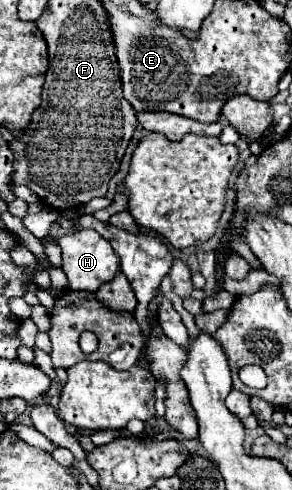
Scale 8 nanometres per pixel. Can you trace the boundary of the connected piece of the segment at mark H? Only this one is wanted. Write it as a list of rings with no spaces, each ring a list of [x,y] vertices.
[[[53,223],[49,227],[49,235],[43,237],[43,245],[55,243],[61,247],[61,267],[69,279],[69,289],[75,291],[97,291],[97,287],[101,287],[101,283],[107,283],[109,279],[113,279],[113,275],[119,271],[119,259],[111,247],[111,243],[107,239],[103,239],[97,231],[91,229],[63,229],[59,223]]]

